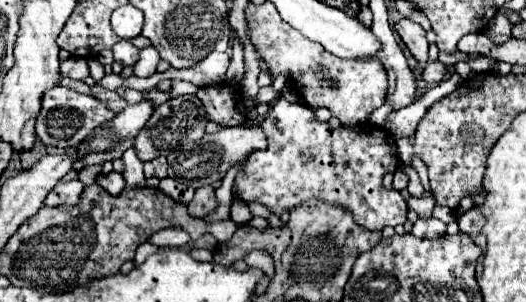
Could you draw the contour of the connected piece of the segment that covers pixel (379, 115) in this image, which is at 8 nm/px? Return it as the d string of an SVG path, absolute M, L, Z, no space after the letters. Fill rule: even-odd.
M389 100L378 108L370 115L370 122L378 127L383 127L385 118L391 113L391 104L389 104Z

